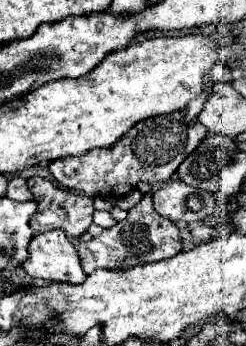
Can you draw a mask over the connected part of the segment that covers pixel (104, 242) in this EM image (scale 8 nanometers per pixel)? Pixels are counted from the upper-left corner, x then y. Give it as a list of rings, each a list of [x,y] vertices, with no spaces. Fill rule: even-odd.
[[[146,193],[142,195],[140,203],[128,211],[128,217],[124,221],[116,223],[110,229],[104,229],[98,237],[94,237],[88,243],[76,241],[76,249],[82,259],[84,273],[90,275],[98,267],[120,269],[120,267],[132,267],[132,265],[172,257],[182,249],[182,237],[180,237],[180,229],[176,227],[176,223],[156,213],[154,203],[152,203],[152,193]]]

